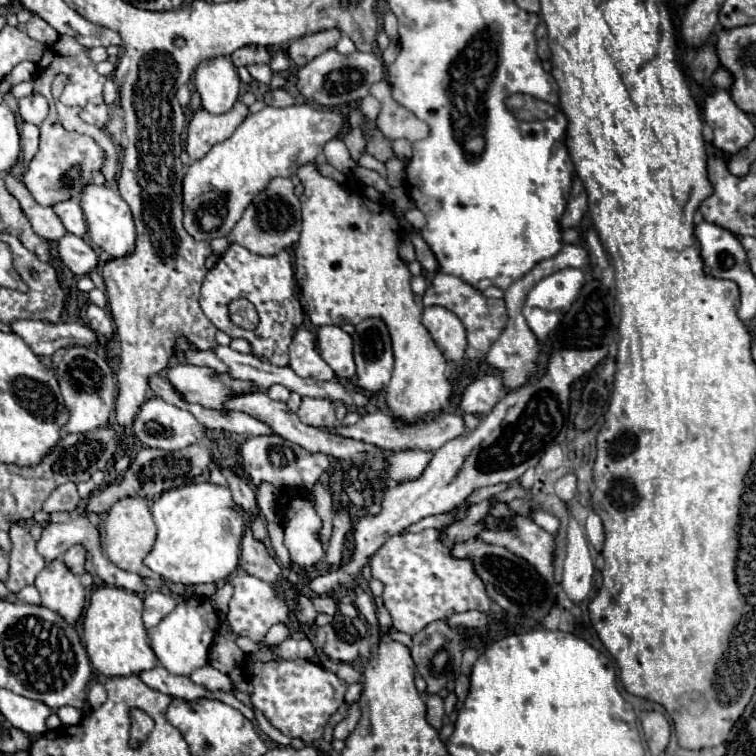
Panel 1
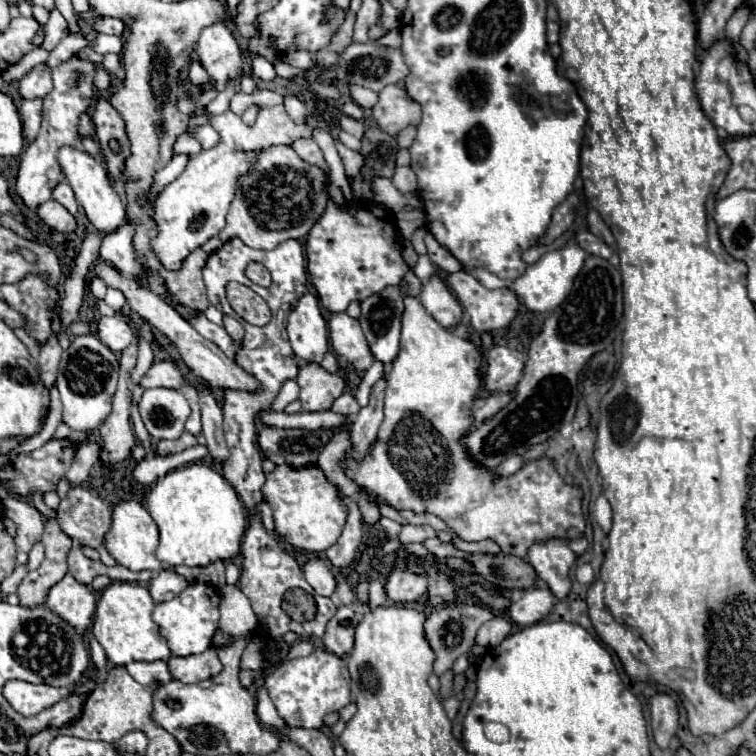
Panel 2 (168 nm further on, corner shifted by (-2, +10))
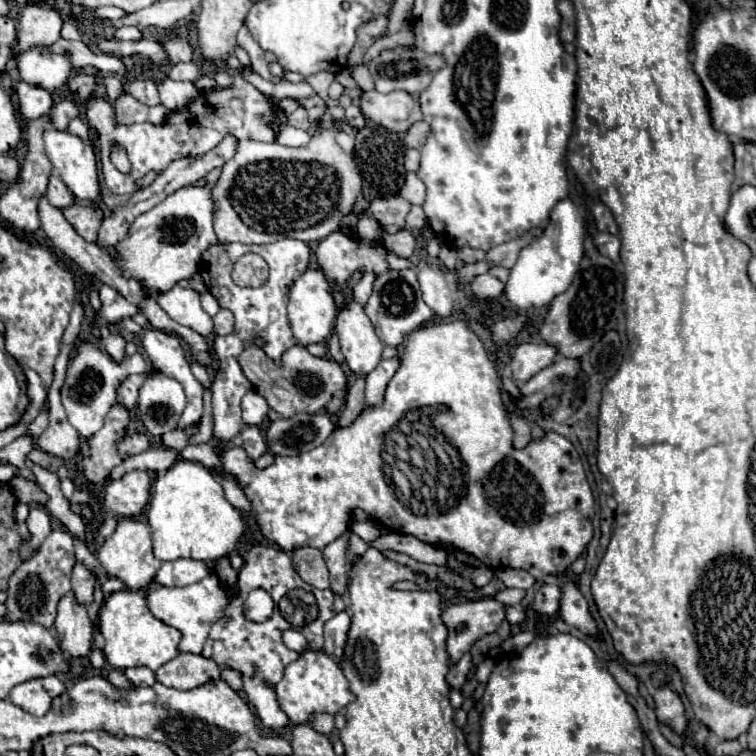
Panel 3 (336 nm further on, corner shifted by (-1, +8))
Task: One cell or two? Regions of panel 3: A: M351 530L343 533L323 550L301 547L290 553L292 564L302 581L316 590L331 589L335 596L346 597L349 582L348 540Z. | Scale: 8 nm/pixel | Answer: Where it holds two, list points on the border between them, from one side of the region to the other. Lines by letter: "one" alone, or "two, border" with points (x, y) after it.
A: two, border (321, 550), (320, 552), (328, 571), (329, 587)

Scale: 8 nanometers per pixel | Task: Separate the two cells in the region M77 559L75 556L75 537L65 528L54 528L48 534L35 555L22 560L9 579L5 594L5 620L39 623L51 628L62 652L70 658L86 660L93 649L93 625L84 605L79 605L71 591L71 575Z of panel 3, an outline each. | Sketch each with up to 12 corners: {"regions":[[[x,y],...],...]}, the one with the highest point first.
{"regions":[[[54,528],[9,579],[5,620],[53,628],[75,537]],[[73,591],[58,602],[52,628],[62,652],[86,660],[93,625]]]}

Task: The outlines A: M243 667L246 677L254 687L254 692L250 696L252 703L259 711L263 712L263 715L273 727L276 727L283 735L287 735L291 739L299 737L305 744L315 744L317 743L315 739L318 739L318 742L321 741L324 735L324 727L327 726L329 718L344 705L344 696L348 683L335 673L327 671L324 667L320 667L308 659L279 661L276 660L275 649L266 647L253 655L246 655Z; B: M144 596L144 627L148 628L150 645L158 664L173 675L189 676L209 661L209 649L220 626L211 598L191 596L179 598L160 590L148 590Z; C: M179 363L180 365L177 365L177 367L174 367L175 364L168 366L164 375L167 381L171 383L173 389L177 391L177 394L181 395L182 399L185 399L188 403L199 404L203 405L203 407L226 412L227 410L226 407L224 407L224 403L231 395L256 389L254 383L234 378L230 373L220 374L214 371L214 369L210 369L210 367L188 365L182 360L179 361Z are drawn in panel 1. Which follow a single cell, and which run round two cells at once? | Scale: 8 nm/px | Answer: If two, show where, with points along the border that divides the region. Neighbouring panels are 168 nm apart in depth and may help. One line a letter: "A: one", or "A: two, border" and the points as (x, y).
A: one
B: two, border (181, 599), (157, 624), (149, 629)
C: one

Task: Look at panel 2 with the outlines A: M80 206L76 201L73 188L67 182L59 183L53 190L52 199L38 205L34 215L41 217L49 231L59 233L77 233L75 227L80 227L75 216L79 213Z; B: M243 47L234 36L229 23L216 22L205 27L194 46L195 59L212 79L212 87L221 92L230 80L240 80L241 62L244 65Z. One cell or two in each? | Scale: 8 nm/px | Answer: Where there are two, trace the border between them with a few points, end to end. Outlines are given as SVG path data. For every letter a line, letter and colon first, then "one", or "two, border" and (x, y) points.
A: two, border (52, 198), (62, 204), (74, 216)
B: one

